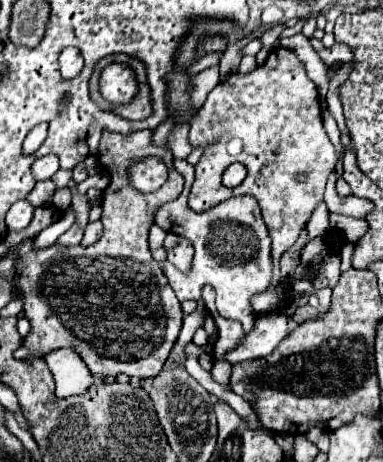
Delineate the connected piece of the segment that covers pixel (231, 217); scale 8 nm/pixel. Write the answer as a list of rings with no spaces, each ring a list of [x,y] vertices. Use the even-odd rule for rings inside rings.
[[[176,160],[174,168],[184,176],[184,192],[174,200],[158,208],[156,224],[172,234],[184,236],[194,244],[194,262],[188,274],[178,272],[172,264],[165,263],[164,274],[174,288],[180,302],[200,300],[200,286],[210,284],[216,290],[216,306],[220,316],[238,320],[248,334],[254,328],[256,312],[252,308],[252,298],[264,294],[272,282],[272,256],[270,256],[270,236],[264,226],[258,200],[252,196],[236,196],[216,204],[210,210],[194,212],[188,206],[188,197],[194,182],[194,166],[186,160]]]

